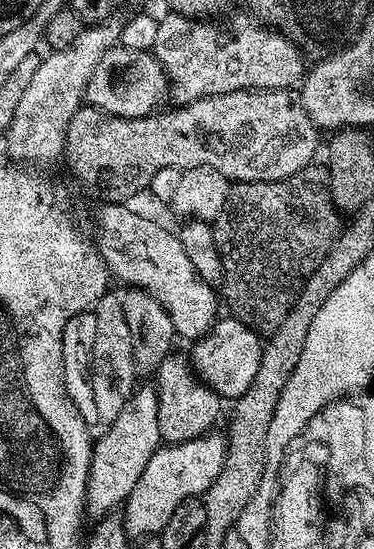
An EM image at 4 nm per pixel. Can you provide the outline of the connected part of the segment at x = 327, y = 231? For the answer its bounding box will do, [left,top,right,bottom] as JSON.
[212,162,340,334]

